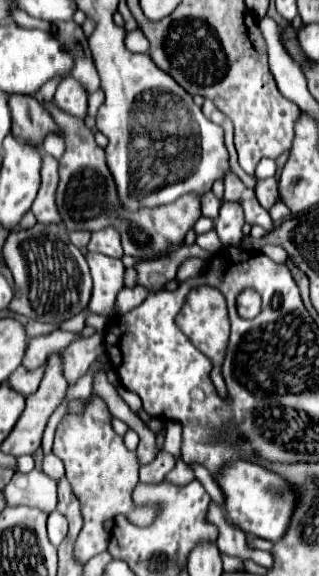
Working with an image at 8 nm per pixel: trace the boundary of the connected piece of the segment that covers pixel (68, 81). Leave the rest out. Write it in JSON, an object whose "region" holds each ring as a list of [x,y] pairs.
{"region":[[[65,77],[55,91],[53,105],[71,117],[83,119],[87,115],[87,93],[73,77]]]}

